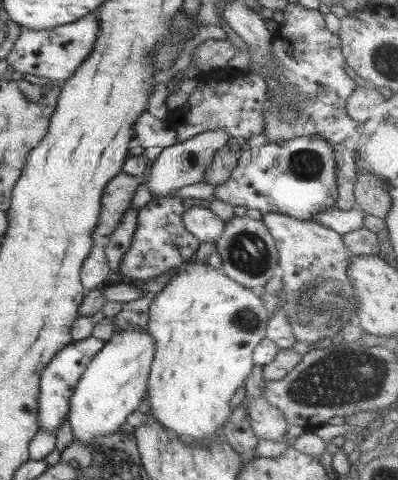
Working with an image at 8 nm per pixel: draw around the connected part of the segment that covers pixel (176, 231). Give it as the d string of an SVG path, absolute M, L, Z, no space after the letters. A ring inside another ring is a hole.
M178 196L154 197L135 214L137 221L136 233L133 235L130 247L126 250L119 271L122 275L132 279L145 281L158 277L168 270L176 270L191 261L192 256L199 248L201 241L188 233L184 227L182 216L191 207L204 207L209 209L211 199L183 198Z

